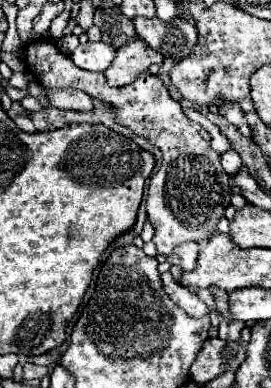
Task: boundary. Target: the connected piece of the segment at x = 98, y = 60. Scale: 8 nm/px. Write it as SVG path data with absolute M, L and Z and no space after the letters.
M86 42L86 44L80 44L72 52L70 58L82 70L104 72L112 64L114 54L116 54L116 50L106 42Z

